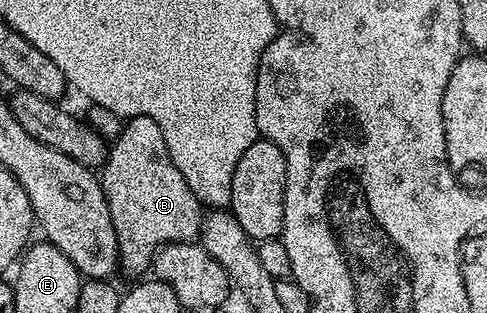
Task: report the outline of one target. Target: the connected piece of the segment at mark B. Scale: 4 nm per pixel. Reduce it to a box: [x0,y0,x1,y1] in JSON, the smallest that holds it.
[99,117,203,279]

